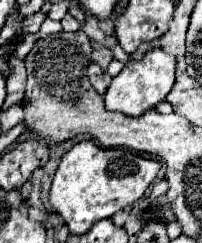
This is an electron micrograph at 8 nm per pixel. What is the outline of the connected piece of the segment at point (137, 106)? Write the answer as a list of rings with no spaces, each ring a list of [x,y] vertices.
[[[157,47],[149,51],[141,61],[131,61],[129,65],[125,65],[123,71],[117,77],[113,77],[105,93],[105,109],[125,113],[127,117],[139,117],[145,111],[153,109],[157,103],[165,101],[173,85],[175,85],[175,59]]]

